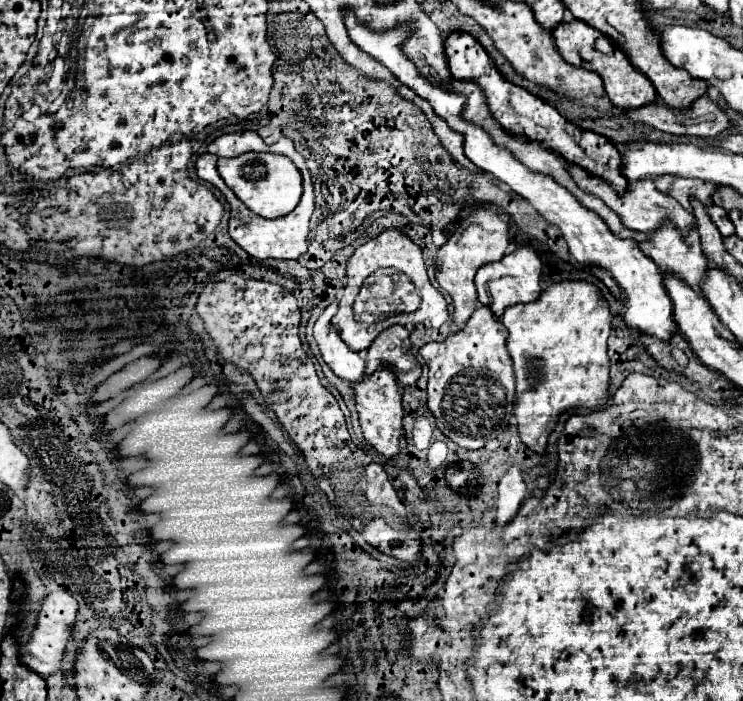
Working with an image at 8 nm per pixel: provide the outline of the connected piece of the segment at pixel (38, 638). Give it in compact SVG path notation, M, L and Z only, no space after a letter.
M52 592L46 596L40 614L38 614L38 626L36 632L32 634L30 642L24 646L20 660L22 664L26 664L30 670L38 672L42 678L48 678L50 674L58 672L64 660L64 650L68 644L68 638L72 634L72 626L76 622L76 614L78 614L78 602L72 598L72 594L68 592Z

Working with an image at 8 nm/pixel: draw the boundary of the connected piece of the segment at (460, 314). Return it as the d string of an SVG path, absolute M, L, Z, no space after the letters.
M480 208L472 212L458 228L452 232L448 242L438 248L436 256L436 280L438 284L452 296L454 300L454 322L458 328L464 328L466 320L470 314L478 308L478 298L476 298L476 288L474 288L474 274L480 266L488 262L496 262L506 254L508 248L508 222L504 220L502 214L496 214L490 208Z

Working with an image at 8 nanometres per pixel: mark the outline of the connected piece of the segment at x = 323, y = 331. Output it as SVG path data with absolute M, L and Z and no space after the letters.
M336 298L326 306L326 310L320 314L320 318L314 324L314 338L320 348L320 354L324 362L332 368L336 376L340 376L346 382L356 382L364 376L364 358L360 358L358 352L346 348L346 342L338 336L338 332L332 326L332 316L336 314L338 304Z

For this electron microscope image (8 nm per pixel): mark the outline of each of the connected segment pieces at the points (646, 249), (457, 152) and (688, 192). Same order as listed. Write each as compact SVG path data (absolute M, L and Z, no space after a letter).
M664 224L658 232L654 232L646 242L640 244L640 250L644 252L644 256L648 256L650 260L656 262L656 266L660 268L660 272L666 276L678 276L680 280L684 280L694 292L700 292L702 294L702 280L706 278L706 272L708 272L708 260L700 248L700 236L698 232L690 232L688 236L680 234L672 224Z
M418 96L412 98L412 102L416 106L420 106L420 110L426 114L428 122L432 124L432 130L436 132L436 136L440 138L442 146L446 148L446 152L464 168L468 170L478 170L474 168L474 164L470 164L470 160L466 160L466 156L462 156L462 136L458 136L452 128L446 128L446 124L442 124L442 120L438 120L438 116L434 116L434 110L430 108L430 104L426 104L426 100L418 100Z
M658 176L658 180L654 180L654 184L660 192L674 196L674 200L678 200L682 204L682 208L686 208L686 212L690 212L690 214L692 214L692 204L690 204L692 198L700 200L706 208L712 206L712 202L710 202L710 192L714 192L712 184L706 184L700 180L676 178L676 176Z

